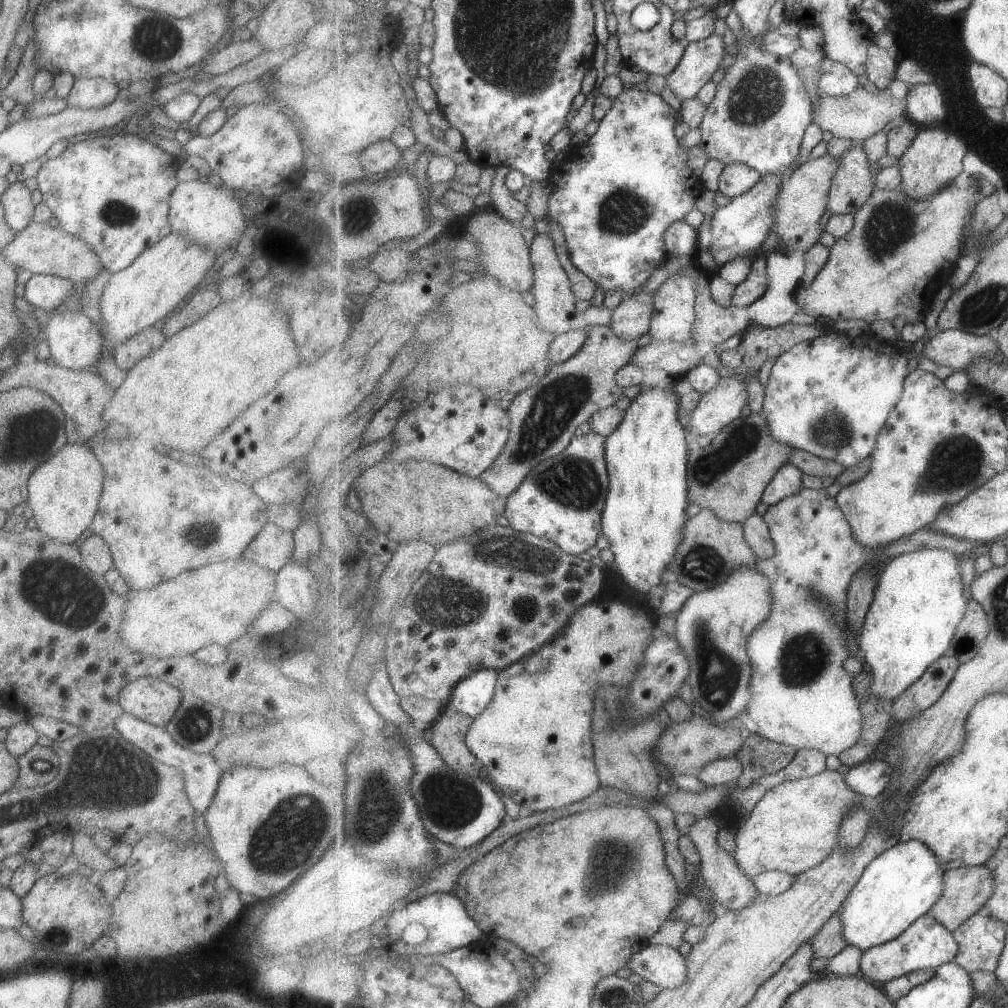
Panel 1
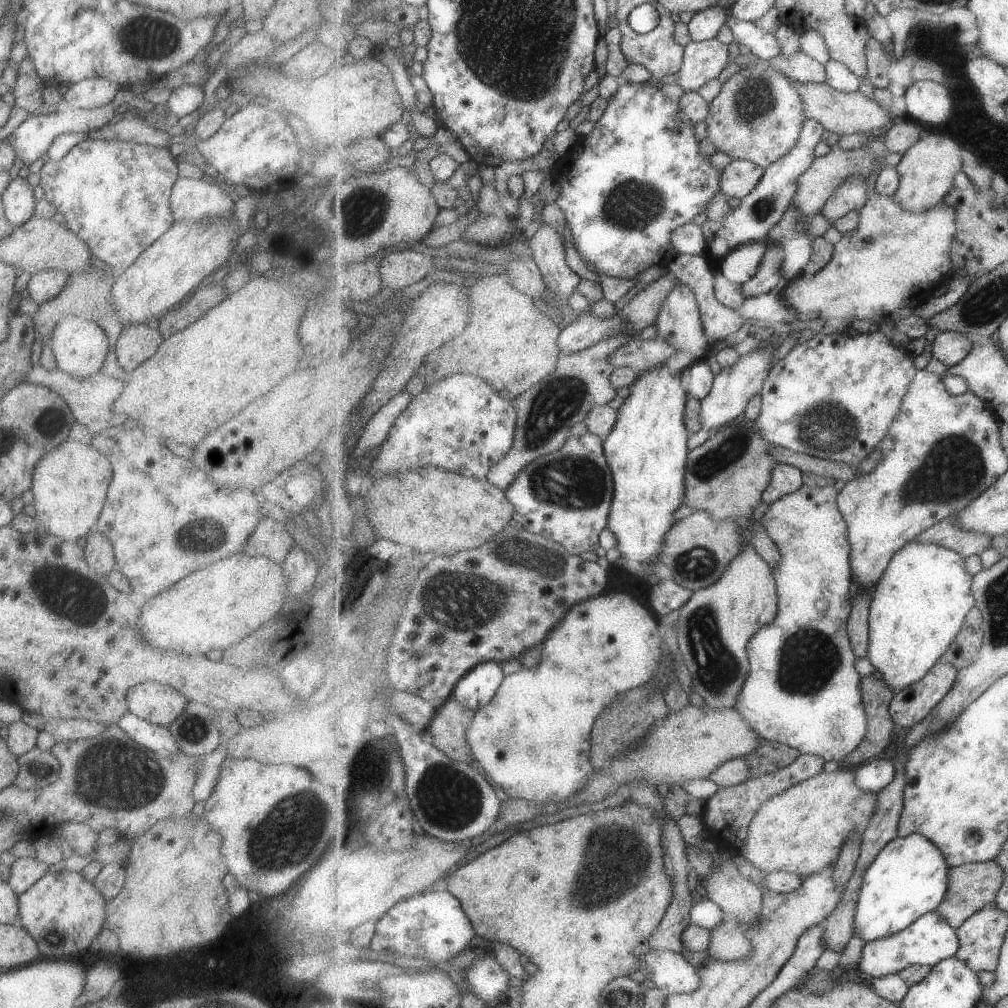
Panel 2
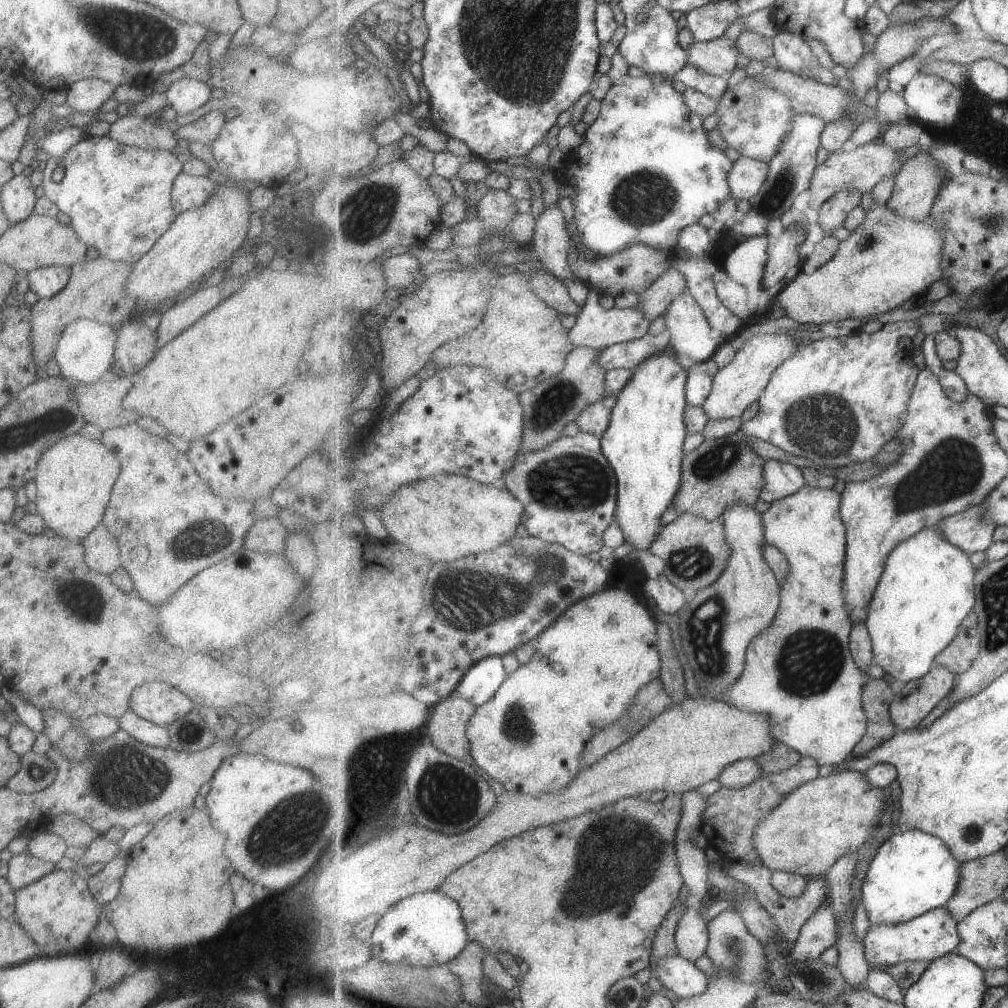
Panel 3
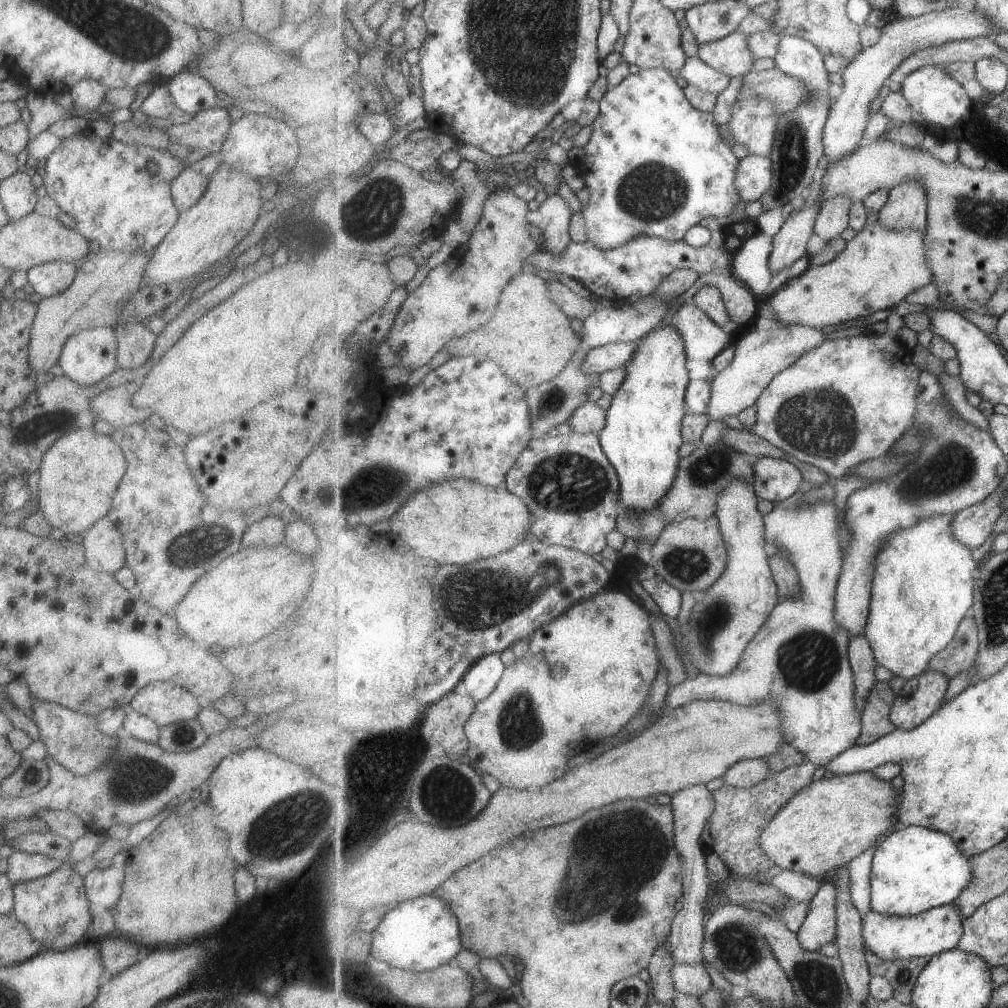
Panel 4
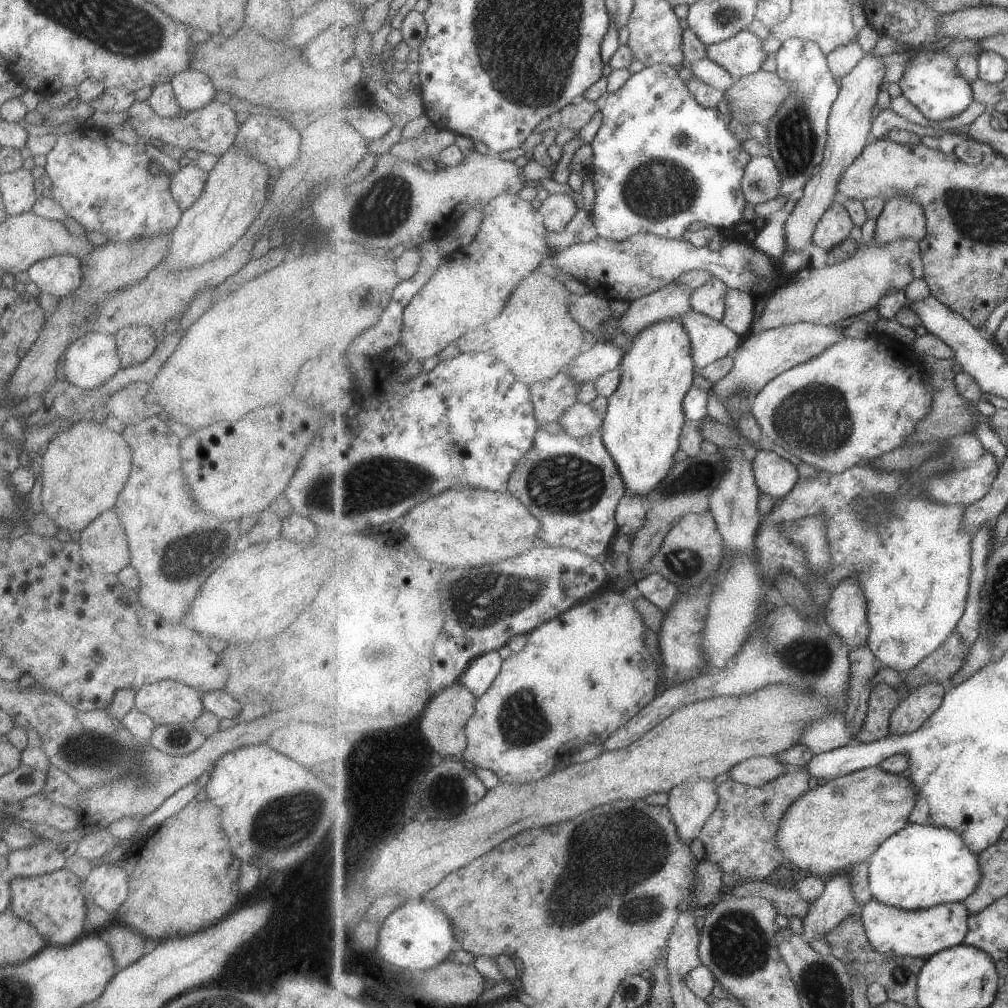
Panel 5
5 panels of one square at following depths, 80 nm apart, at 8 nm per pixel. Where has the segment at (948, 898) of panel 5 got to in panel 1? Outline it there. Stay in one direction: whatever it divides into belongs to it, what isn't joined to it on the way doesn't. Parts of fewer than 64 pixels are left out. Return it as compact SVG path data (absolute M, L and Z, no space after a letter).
M909 840L899 842L891 850L877 856L867 868L864 874L855 882L853 890L849 896L845 896L845 901L839 906L841 922L843 922L843 938L847 946L857 946L863 952L871 950L875 946L881 946L887 942L901 937L909 926L913 925L921 916L929 913L936 905L937 900L944 894L944 875L946 872L939 862L935 852L921 840Z

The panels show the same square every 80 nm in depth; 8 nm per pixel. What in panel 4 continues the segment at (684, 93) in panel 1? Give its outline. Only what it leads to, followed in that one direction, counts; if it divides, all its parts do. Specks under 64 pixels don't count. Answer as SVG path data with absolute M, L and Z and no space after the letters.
M742 32L701 44L698 58L729 77L751 73L757 60L750 50L748 36Z

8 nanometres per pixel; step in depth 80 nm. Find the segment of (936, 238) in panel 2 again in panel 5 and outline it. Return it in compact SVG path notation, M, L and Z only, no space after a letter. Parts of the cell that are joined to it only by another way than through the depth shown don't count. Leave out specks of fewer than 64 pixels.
M876 236L866 243L858 240L857 252L851 258L833 265L814 266L807 278L793 279L775 289L752 329L757 333L801 322L833 326L851 316L877 309L889 290L905 290L913 280L924 278L925 266L919 240L903 238L887 244L878 242Z

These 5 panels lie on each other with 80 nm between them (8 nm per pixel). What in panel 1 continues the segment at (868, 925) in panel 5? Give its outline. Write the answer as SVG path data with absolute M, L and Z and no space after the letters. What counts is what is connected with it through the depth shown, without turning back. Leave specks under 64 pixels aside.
M925 914L913 922L901 937L864 952L860 974L869 982L882 985L912 973L913 970L939 969L945 964L954 962L959 950L960 944L957 943L954 933L937 922L932 915Z

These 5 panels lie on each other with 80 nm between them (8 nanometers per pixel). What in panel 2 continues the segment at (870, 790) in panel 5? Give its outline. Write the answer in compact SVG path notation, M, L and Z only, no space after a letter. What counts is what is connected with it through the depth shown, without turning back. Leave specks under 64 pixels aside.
M841 766L836 771L820 773L767 800L757 812L756 818L753 818L753 822L747 830L747 837L740 846L740 852L753 868L759 868L764 873L786 871L803 878L807 878L811 874L819 874L827 866L836 863L845 842L849 840L849 836L853 832L865 833L875 814L877 796L878 794L869 794L869 792L861 790L855 784L854 768Z

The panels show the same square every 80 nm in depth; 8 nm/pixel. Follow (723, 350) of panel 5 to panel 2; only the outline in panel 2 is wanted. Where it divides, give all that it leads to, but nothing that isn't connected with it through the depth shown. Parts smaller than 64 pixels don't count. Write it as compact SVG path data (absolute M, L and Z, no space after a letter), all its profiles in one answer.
M685 284L673 286L665 298L657 322L657 335L683 352L693 352L693 356L704 359L712 342L705 336L699 303L693 290Z

